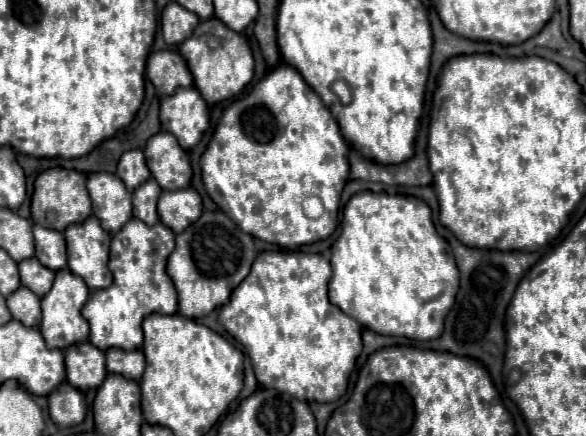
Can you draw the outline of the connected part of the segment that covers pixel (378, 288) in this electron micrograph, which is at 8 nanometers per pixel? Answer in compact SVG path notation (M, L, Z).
M359 192L345 210L341 236L331 246L333 276L329 282L329 300L361 326L377 334L405 336L411 340L433 340L443 332L443 322L459 290L459 268L451 246L437 234L429 206L413 196L389 196L385 192Z

